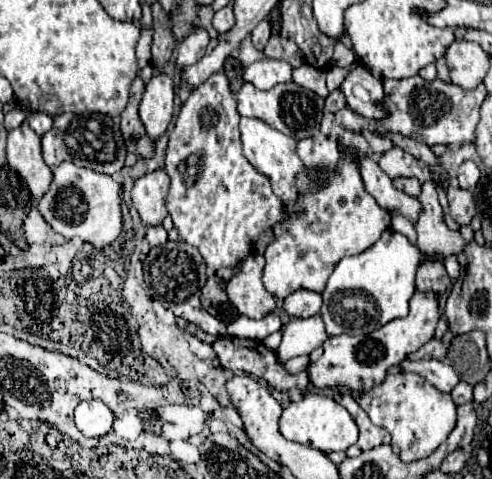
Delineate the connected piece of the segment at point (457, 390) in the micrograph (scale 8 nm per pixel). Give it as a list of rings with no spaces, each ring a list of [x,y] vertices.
[[[460,381],[452,391],[450,391],[452,399],[456,401],[456,405],[464,405],[466,401],[472,401],[472,385]]]

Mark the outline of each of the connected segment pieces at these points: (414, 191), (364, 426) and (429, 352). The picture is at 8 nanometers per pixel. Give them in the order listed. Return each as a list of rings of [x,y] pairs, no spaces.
[[[400,177],[400,179],[394,179],[394,187],[408,193],[408,195],[418,195],[420,193],[420,181],[418,179]]]
[[[344,393],[344,395],[340,397],[340,403],[348,409],[348,413],[352,415],[352,419],[356,421],[356,425],[358,425],[358,429],[360,429],[360,437],[358,437],[358,443],[356,443],[356,445],[358,445],[362,451],[364,451],[364,449],[374,449],[374,447],[384,445],[384,443],[390,443],[388,431],[382,429],[382,427],[378,427],[378,425],[374,425],[374,423],[368,419],[366,411],[356,403],[356,399],[354,399],[350,393]]]
[[[430,339],[426,345],[422,345],[422,349],[414,351],[410,355],[410,359],[438,359],[444,361],[446,359],[446,345],[440,339]]]

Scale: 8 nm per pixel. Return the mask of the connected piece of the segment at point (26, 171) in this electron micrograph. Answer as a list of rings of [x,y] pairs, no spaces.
[[[24,121],[20,127],[8,131],[6,155],[10,167],[20,173],[34,197],[42,197],[52,181],[52,171],[42,159],[40,137]]]

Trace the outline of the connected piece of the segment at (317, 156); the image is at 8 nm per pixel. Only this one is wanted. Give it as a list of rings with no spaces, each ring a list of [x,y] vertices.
[[[328,137],[300,139],[296,145],[296,153],[304,163],[302,177],[298,177],[298,201],[294,201],[294,205],[284,205],[282,221],[270,227],[270,231],[274,233],[274,241],[264,251],[266,265],[262,271],[262,281],[266,289],[280,301],[296,289],[310,289],[322,293],[334,265],[342,257],[366,251],[390,227],[390,211],[382,209],[362,185],[358,157],[350,157],[350,153],[346,153],[346,149],[338,145],[338,141]]]

